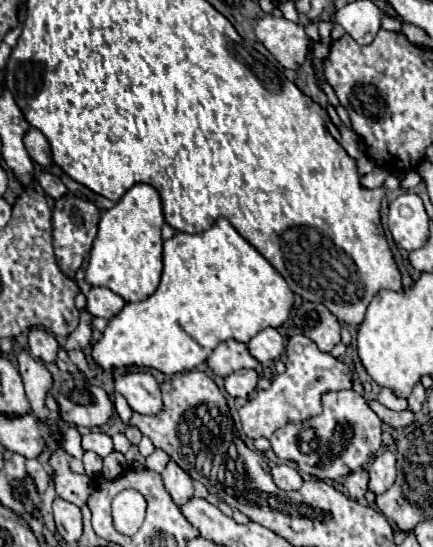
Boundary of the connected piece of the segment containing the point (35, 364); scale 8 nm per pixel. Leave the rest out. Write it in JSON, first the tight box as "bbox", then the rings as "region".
{"bbox":[17,350,61,430],"region":[[[25,350],[19,352],[17,358],[19,358],[19,372],[21,372],[21,378],[25,382],[25,392],[27,392],[27,398],[31,402],[33,414],[39,420],[51,420],[49,430],[57,430],[61,424],[61,418],[57,418],[57,414],[53,414],[45,408],[45,396],[47,396],[49,388],[53,386],[49,370],[45,368],[43,362],[33,360]]]}

